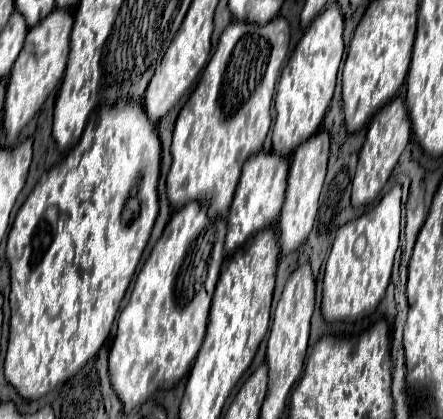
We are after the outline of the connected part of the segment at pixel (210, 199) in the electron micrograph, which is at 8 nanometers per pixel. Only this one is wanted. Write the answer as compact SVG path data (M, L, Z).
M281 16L273 18L265 26L233 20L225 28L225 32L219 38L215 54L211 56L207 68L199 78L197 88L193 90L187 104L181 108L179 118L175 122L173 144L171 144L173 164L167 176L167 198L175 210L181 208L185 202L199 200L207 204L209 216L221 216L221 218L227 216L239 182L241 166L251 154L261 150L263 140L269 132L271 98L275 94L275 84L281 74L283 60L287 56L287 46L289 46L289 24Z

